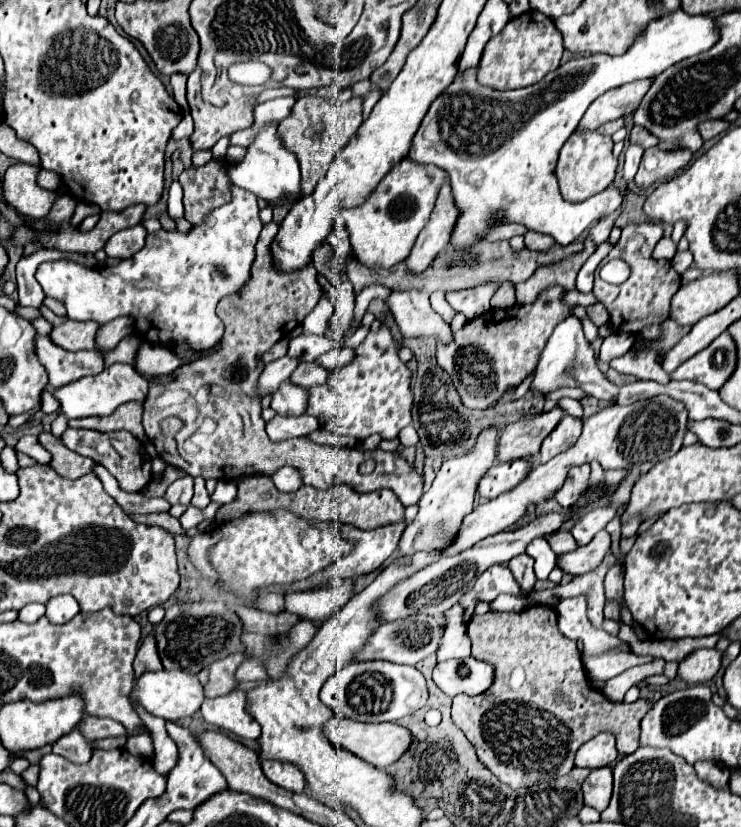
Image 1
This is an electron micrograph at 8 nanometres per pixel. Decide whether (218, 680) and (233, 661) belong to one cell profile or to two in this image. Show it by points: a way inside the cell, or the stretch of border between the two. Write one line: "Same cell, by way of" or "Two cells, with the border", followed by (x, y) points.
Same cell, by way of (219, 667)

